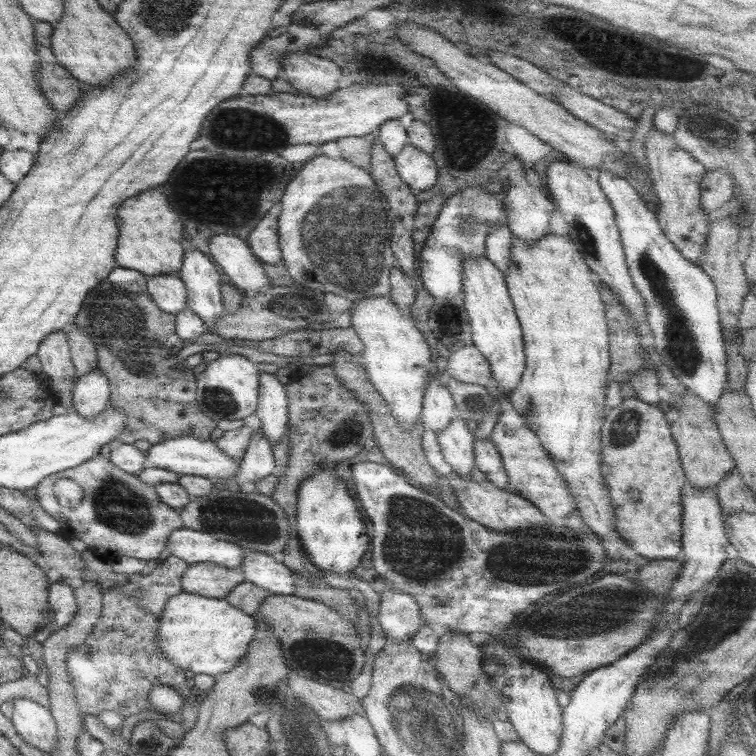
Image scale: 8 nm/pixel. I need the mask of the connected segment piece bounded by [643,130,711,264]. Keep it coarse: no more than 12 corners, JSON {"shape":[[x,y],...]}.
{"shape":[[651,130],[643,146],[667,240],[695,264],[711,224],[705,168]]}

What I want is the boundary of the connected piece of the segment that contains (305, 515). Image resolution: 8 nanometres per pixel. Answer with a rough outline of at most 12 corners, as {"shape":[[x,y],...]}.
{"shape":[[335,478],[299,486],[293,530],[315,568],[341,576],[369,548]]}

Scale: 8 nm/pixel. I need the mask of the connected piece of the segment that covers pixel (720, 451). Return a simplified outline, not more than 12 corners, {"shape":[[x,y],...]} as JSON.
{"shape":[[693,394],[671,436],[687,484],[717,488],[735,470],[713,408]]}

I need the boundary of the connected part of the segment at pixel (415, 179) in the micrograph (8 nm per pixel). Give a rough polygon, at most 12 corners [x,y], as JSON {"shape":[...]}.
{"shape":[[407,144],[393,160],[413,194],[433,186],[429,154]]}

